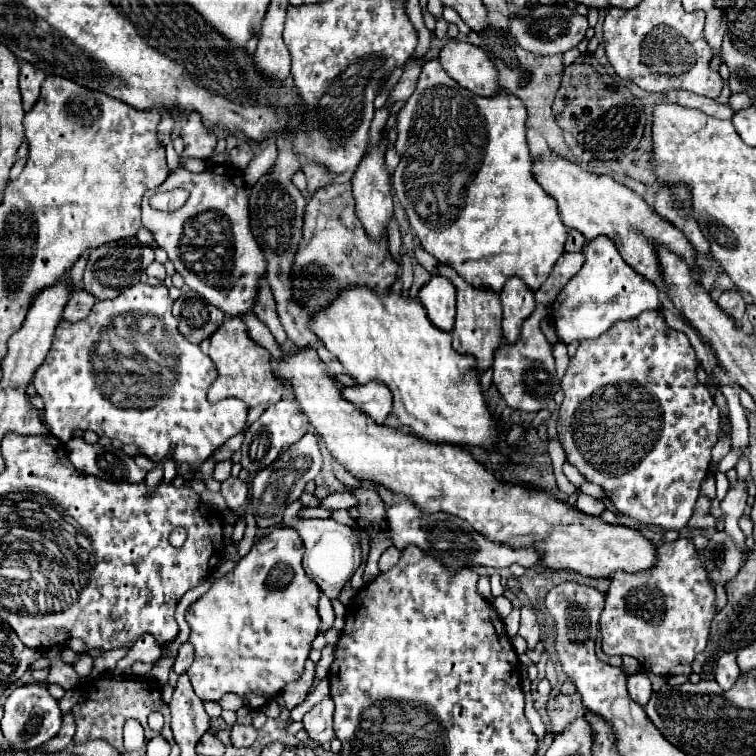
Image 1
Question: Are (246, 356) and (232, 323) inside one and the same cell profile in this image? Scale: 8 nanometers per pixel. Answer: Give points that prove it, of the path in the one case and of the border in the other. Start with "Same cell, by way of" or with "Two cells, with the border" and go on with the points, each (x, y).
Same cell, by way of (234, 348)

